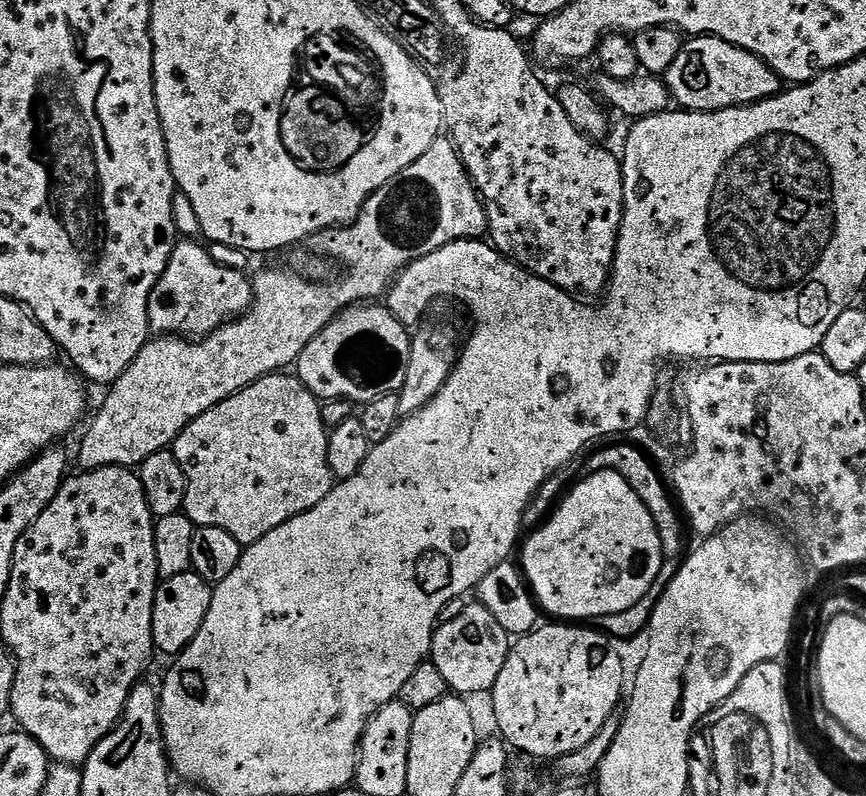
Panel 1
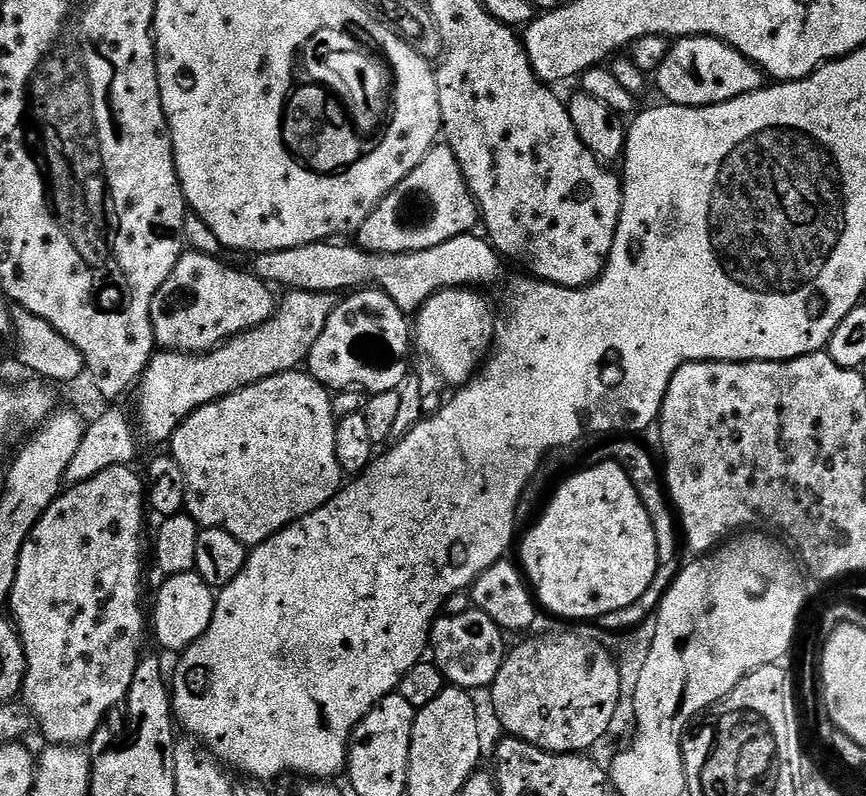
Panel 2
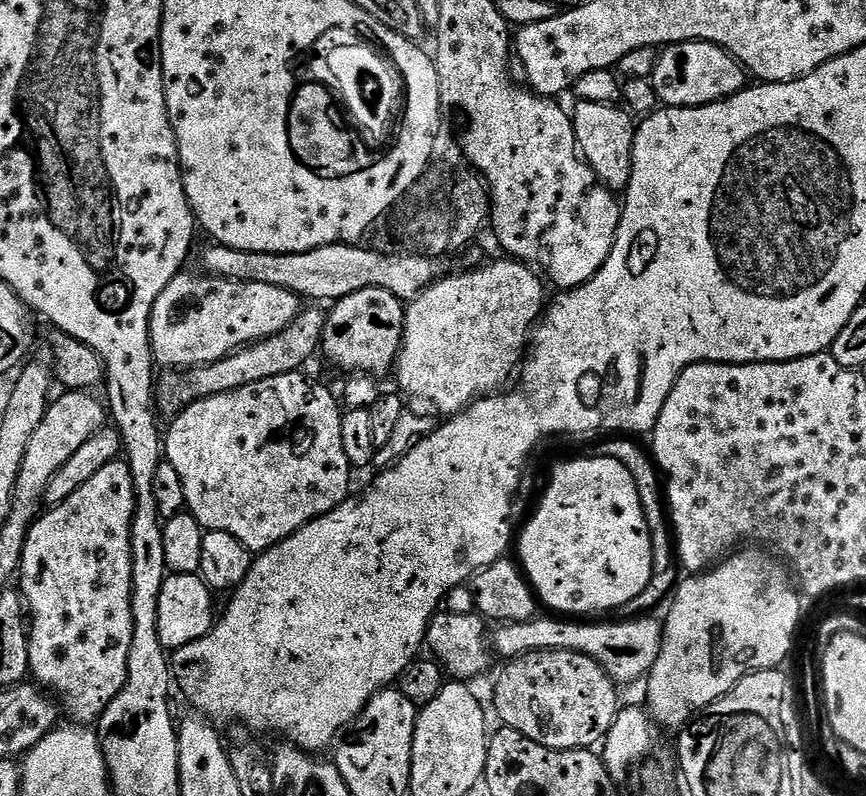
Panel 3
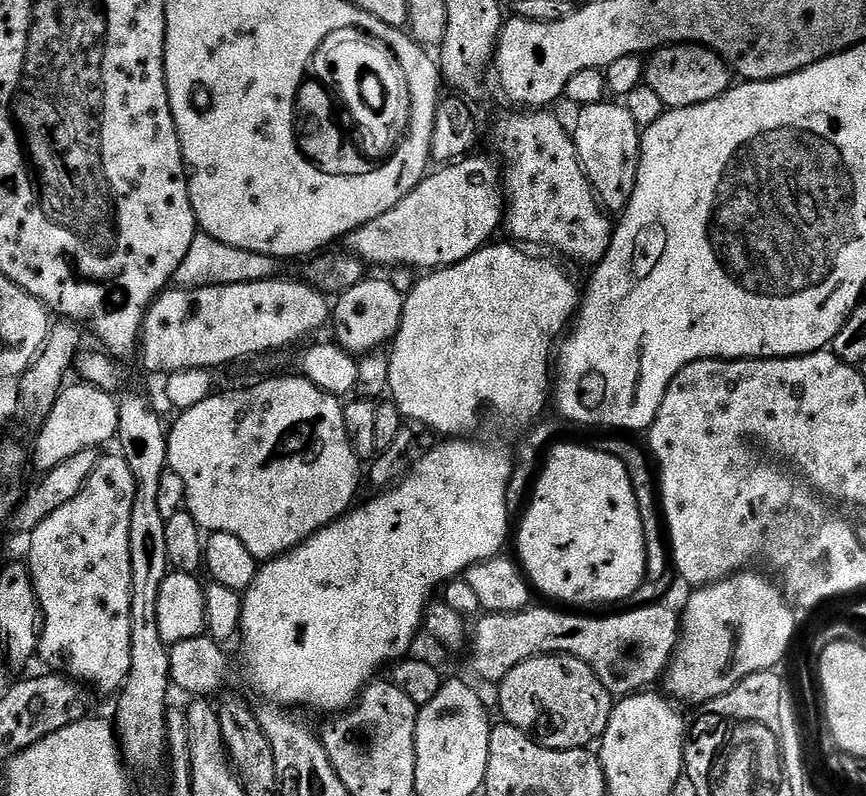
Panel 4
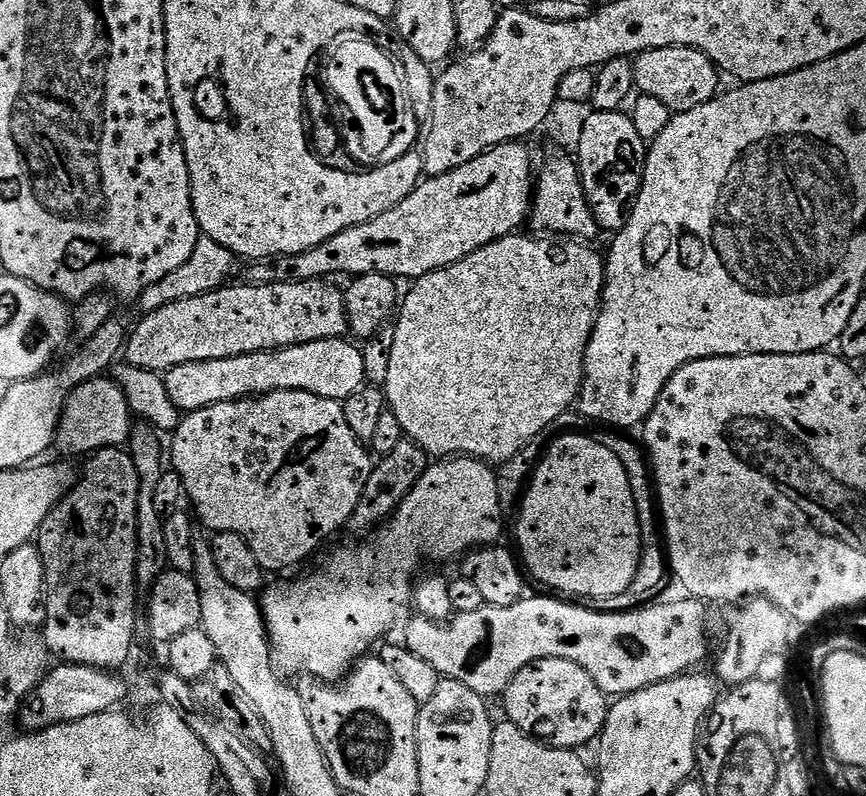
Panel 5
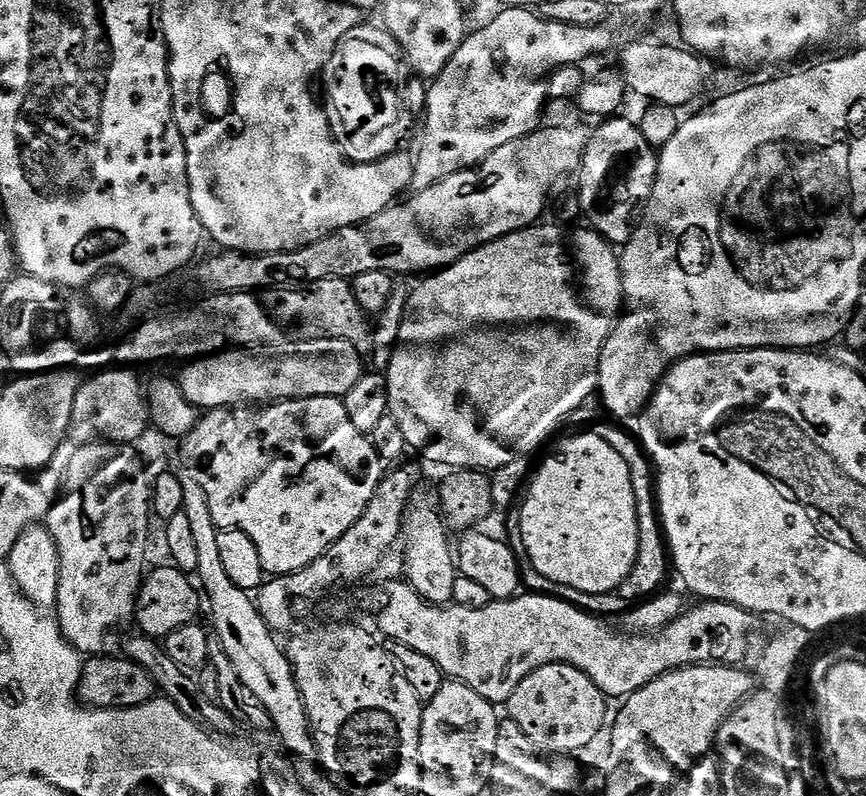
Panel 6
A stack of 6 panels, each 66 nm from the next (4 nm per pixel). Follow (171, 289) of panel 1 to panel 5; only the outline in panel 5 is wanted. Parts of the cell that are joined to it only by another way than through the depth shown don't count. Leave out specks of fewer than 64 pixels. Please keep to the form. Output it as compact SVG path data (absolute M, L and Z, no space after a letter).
M327 279L297 284L243 283L237 288L225 286L194 298L182 298L147 313L126 341L127 363L163 374L174 366L186 366L186 362L275 352L292 344L339 340L349 335L344 292Z

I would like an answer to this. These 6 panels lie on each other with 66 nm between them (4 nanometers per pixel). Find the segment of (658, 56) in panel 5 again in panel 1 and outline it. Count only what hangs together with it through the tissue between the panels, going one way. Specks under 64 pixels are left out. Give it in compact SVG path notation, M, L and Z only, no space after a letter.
M717 36L691 37L668 67L666 83L673 101L689 112L717 112L739 104L756 104L782 88L780 75L765 60Z

